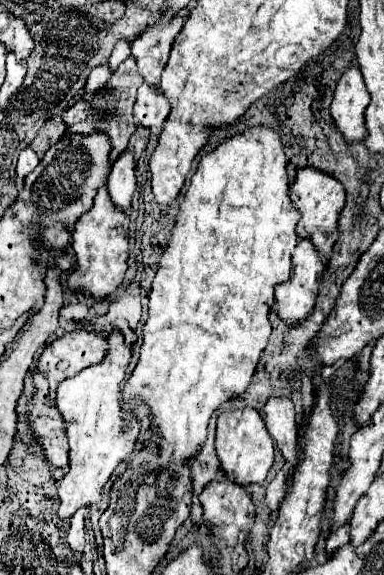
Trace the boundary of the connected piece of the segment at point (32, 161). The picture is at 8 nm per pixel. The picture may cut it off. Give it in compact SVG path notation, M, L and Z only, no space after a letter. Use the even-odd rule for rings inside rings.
M24 148L18 156L18 164L16 164L16 176L18 180L24 180L36 166L38 166L40 158L36 156L36 152L32 148Z

